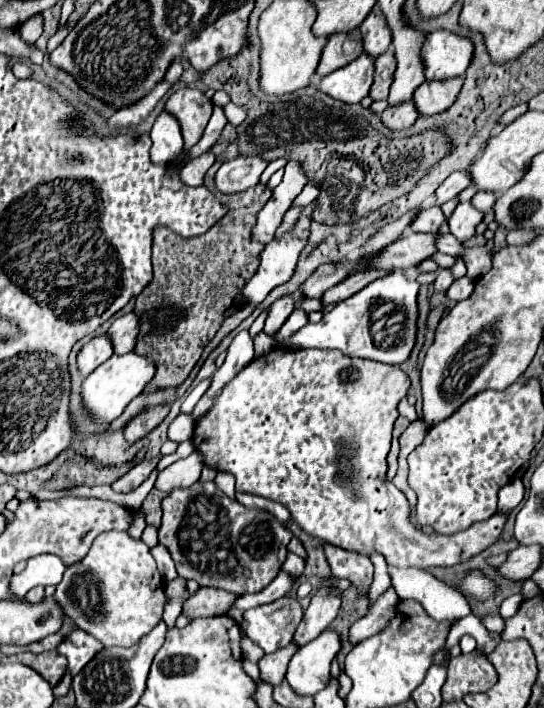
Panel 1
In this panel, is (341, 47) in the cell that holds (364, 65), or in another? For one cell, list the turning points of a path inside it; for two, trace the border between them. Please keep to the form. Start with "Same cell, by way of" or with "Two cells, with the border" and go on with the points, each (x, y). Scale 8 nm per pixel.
Two cells, with the border (317, 78), (328, 76), (331, 72), (346, 66), (349, 62), (353, 62), (364, 51)

